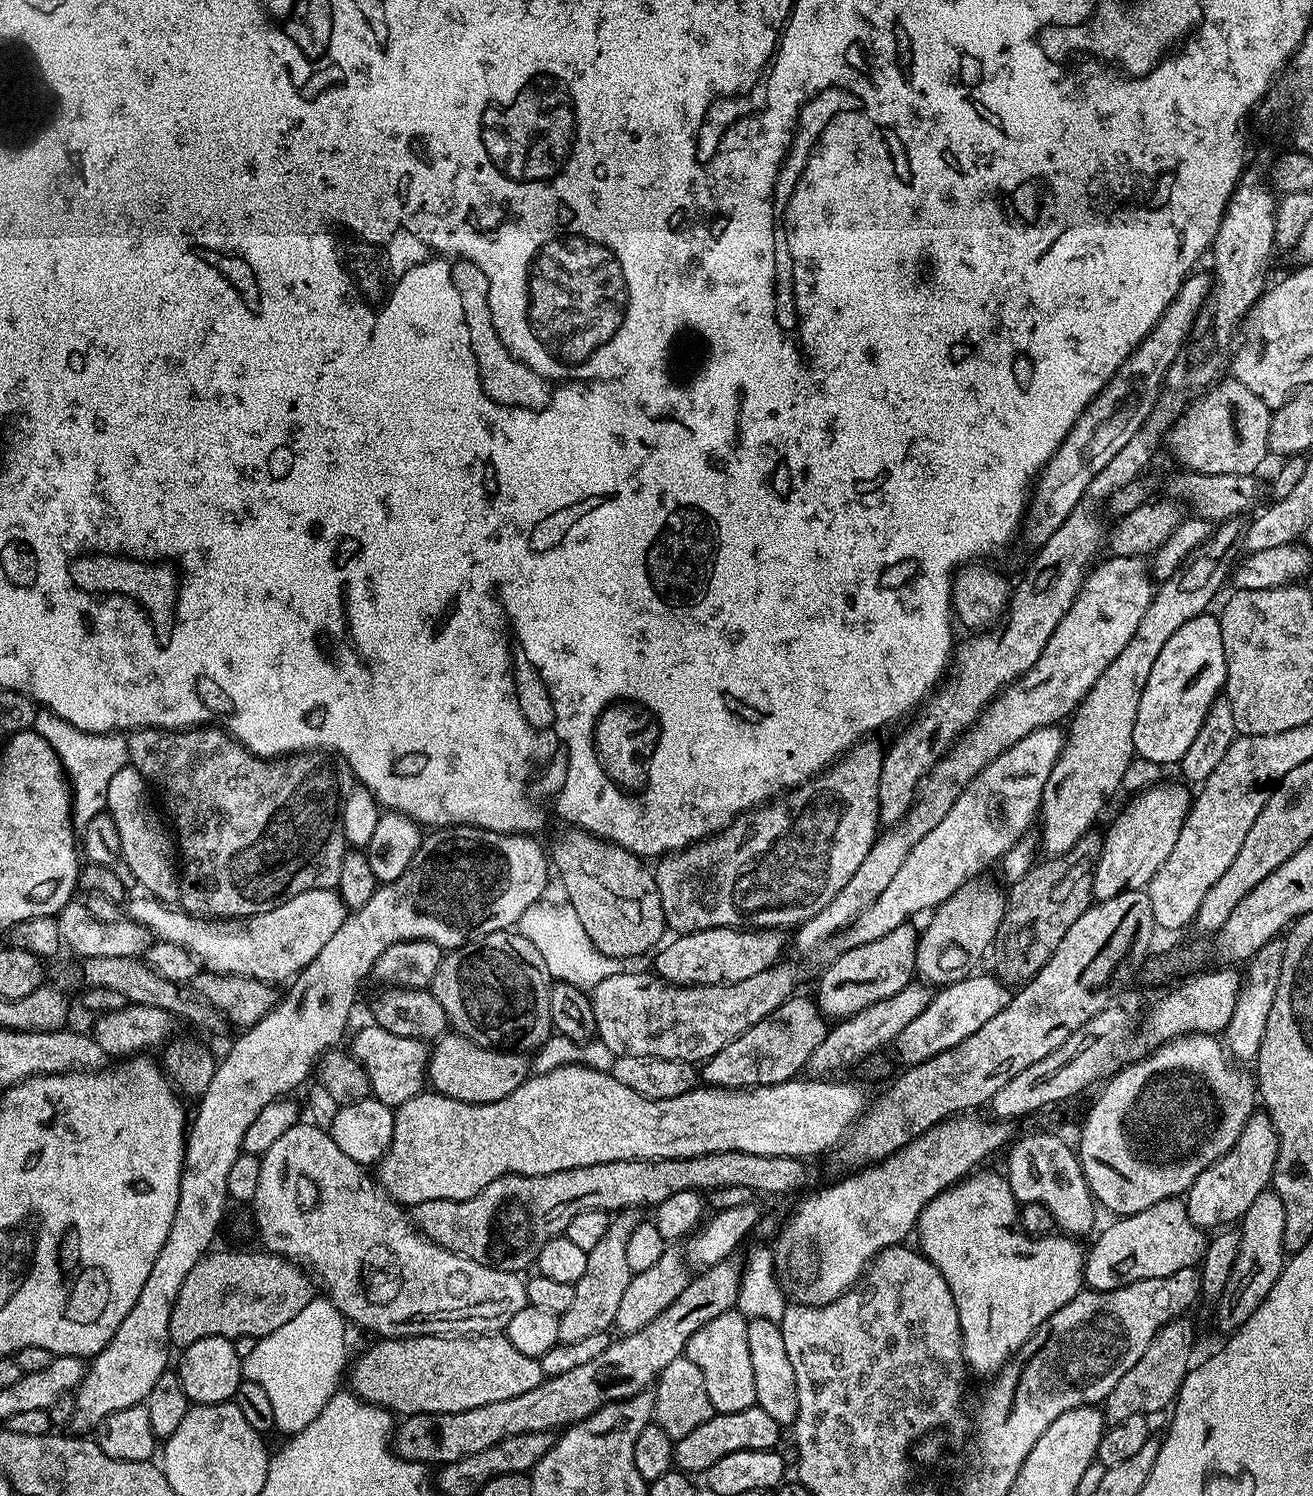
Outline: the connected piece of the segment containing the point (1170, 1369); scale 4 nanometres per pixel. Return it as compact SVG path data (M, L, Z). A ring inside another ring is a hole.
M1177 1318L1162 1325L1150 1346L1146 1346L1142 1358L1138 1358L1138 1362L1134 1362L1134 1366L1130 1366L1130 1370L1126 1370L1122 1378L1118 1378L1118 1386L1114 1386L1108 1399L1103 1401L1102 1411L1105 1417L1115 1422L1130 1418L1130 1414L1142 1416L1160 1412L1164 1407L1167 1409L1175 1401L1182 1382L1190 1371L1190 1350L1197 1335L1195 1332L1196 1328L1188 1318Z

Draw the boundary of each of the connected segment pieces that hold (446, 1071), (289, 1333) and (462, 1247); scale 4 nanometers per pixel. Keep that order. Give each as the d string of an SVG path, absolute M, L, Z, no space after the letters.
M452 1030L435 1041L428 1057L426 1080L431 1091L440 1092L446 1098L454 1098L467 1104L498 1102L506 1094L514 1094L529 1078L527 1055L515 1050L483 1048Z
M316 1296L270 1335L259 1337L254 1351L241 1361L243 1379L257 1382L269 1395L277 1431L295 1435L320 1414L336 1390L340 1374L347 1367L347 1323L327 1297Z
M599 1164L545 1176L503 1176L469 1200L431 1200L417 1204L411 1209L410 1219L433 1244L441 1244L446 1250L482 1266L523 1273L524 1268L535 1265L542 1246L550 1238L563 1236L574 1214L591 1208L608 1213L608 1206L634 1210L634 1202L612 1204L612 1197L606 1194L604 1165Z

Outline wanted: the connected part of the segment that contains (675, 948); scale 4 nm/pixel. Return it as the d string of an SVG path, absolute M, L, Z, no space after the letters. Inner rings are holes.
M711 928L686 932L672 938L676 940L669 939L655 953L657 956L654 972L661 981L671 985L736 983L740 979L773 967L772 959L780 952L780 940L776 936L779 935L772 930L739 928Z

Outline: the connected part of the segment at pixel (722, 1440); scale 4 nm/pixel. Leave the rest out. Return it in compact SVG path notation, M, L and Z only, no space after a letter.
M755 1406L737 1412L713 1414L702 1426L690 1430L674 1444L674 1464L685 1474L707 1473L718 1458L726 1458L726 1454L734 1454L738 1450L772 1450L780 1440L782 1425L774 1422L766 1410Z

